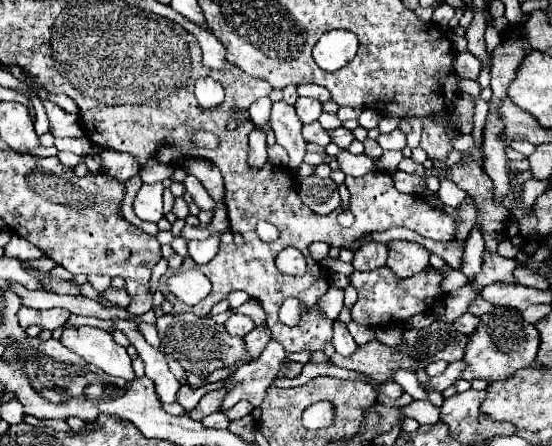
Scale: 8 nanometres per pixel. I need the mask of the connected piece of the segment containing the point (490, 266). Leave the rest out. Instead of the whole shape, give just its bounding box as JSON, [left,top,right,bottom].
[469,250,529,292]

